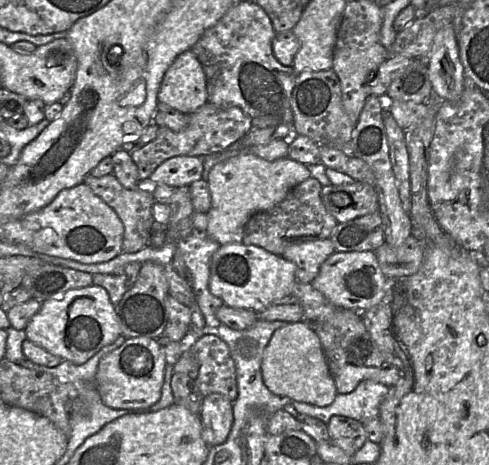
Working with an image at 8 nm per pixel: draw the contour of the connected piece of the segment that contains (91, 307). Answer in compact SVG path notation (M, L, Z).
M93 284L69 290L61 298L41 302L39 311L31 318L24 331L27 339L34 344L76 365L84 364L121 335L116 309L108 292Z

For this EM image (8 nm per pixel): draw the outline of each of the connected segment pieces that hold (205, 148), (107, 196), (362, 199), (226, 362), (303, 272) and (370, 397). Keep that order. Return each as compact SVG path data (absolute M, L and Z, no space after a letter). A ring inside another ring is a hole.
M206 103L190 114L190 122L181 131L158 127L156 137L144 146L132 150L130 156L138 168L139 181L146 180L165 160L176 156L206 156L221 152L242 139L252 128L252 118L239 107L219 108Z
M113 174L101 177L88 175L83 182L99 196L118 215L124 225L123 251L136 253L149 244L150 237L156 229L156 223L152 215L152 206L155 202L152 194L140 188L125 188Z
M354 182L352 184L323 186L321 196L326 209L333 215L338 223L345 223L356 218L379 212L379 200L375 188L369 184ZM346 192L352 197L352 204L347 208L336 207L332 200L332 193Z
M205 334L195 341L192 350L199 360L196 379L203 397L221 394L234 402L238 395L236 367L228 345L214 334Z
M326 238L292 244L281 256L296 265L298 282L311 283L322 264L335 252L331 238Z
M364 380L348 394L338 393L333 403L319 407L292 400L299 414L317 418L328 425L334 415L345 416L364 422L367 419L380 418L380 404L388 395L390 388L373 380Z

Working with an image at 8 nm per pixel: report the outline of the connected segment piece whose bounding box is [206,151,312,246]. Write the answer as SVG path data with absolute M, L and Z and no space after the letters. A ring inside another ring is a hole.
M251 151L216 163L210 170L207 183L211 207L206 213L208 237L221 246L242 243L243 231L250 217L280 203L292 188L312 177L308 167L290 158L266 161Z

